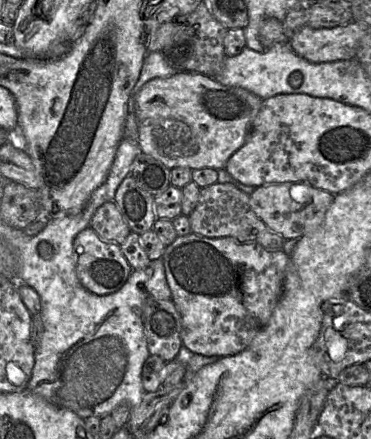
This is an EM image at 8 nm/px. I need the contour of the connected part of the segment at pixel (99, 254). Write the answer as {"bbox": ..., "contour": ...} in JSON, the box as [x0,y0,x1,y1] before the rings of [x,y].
{"bbox":[73,228,132,295],"contour":[[[92,228],[79,232],[73,243],[76,272],[81,284],[97,295],[118,291],[128,280],[132,268],[127,262],[120,245],[104,241]]]}

